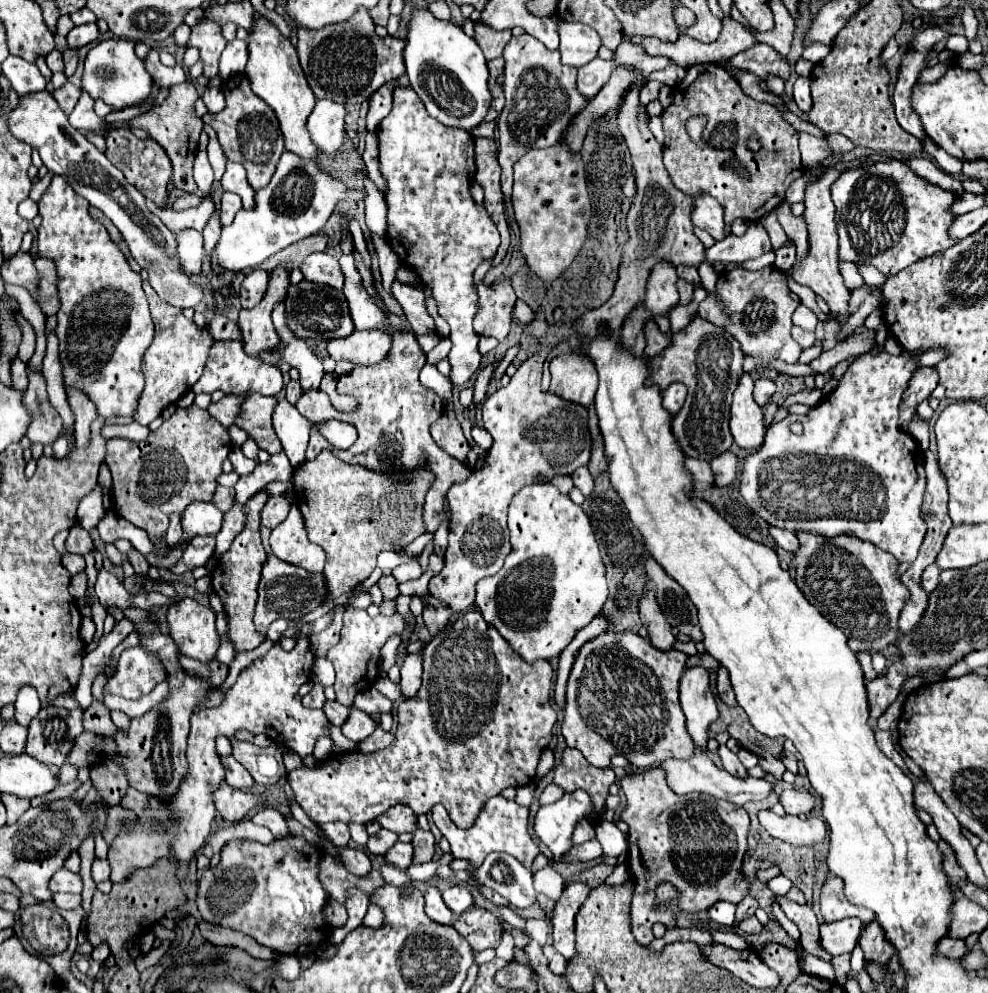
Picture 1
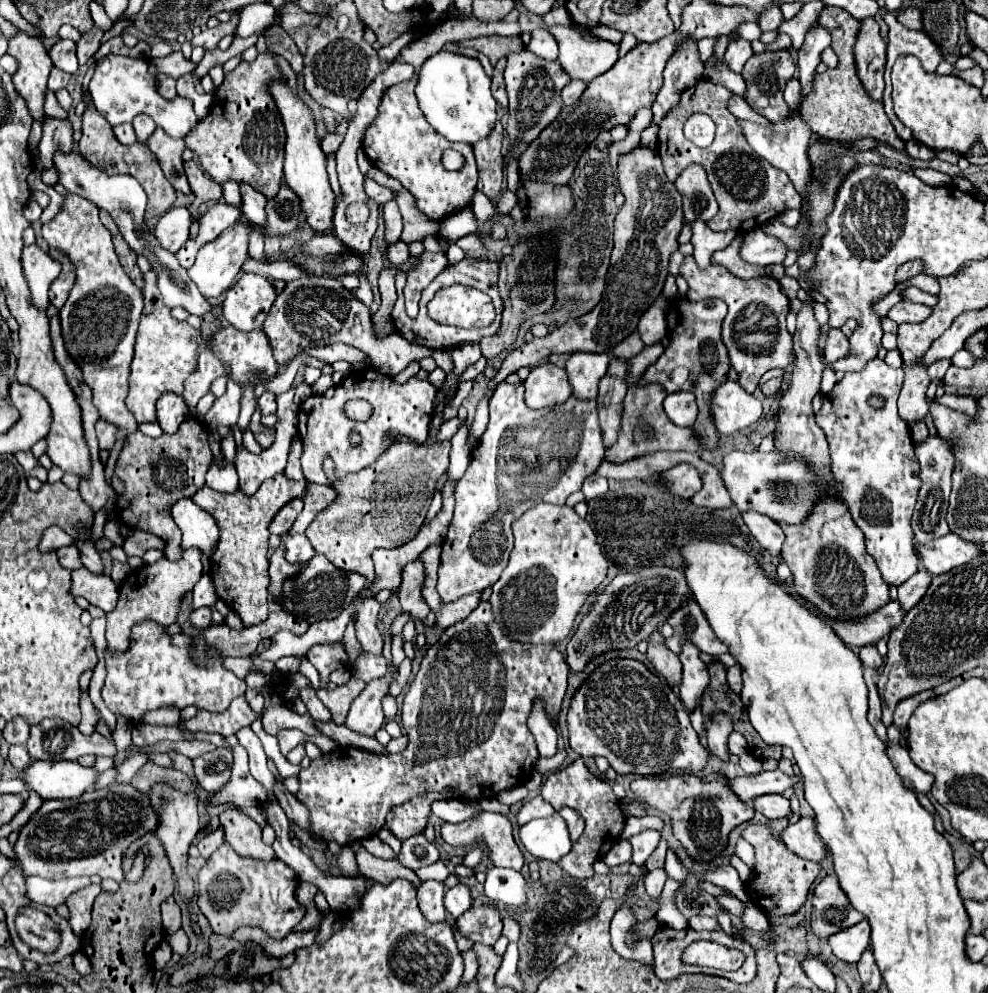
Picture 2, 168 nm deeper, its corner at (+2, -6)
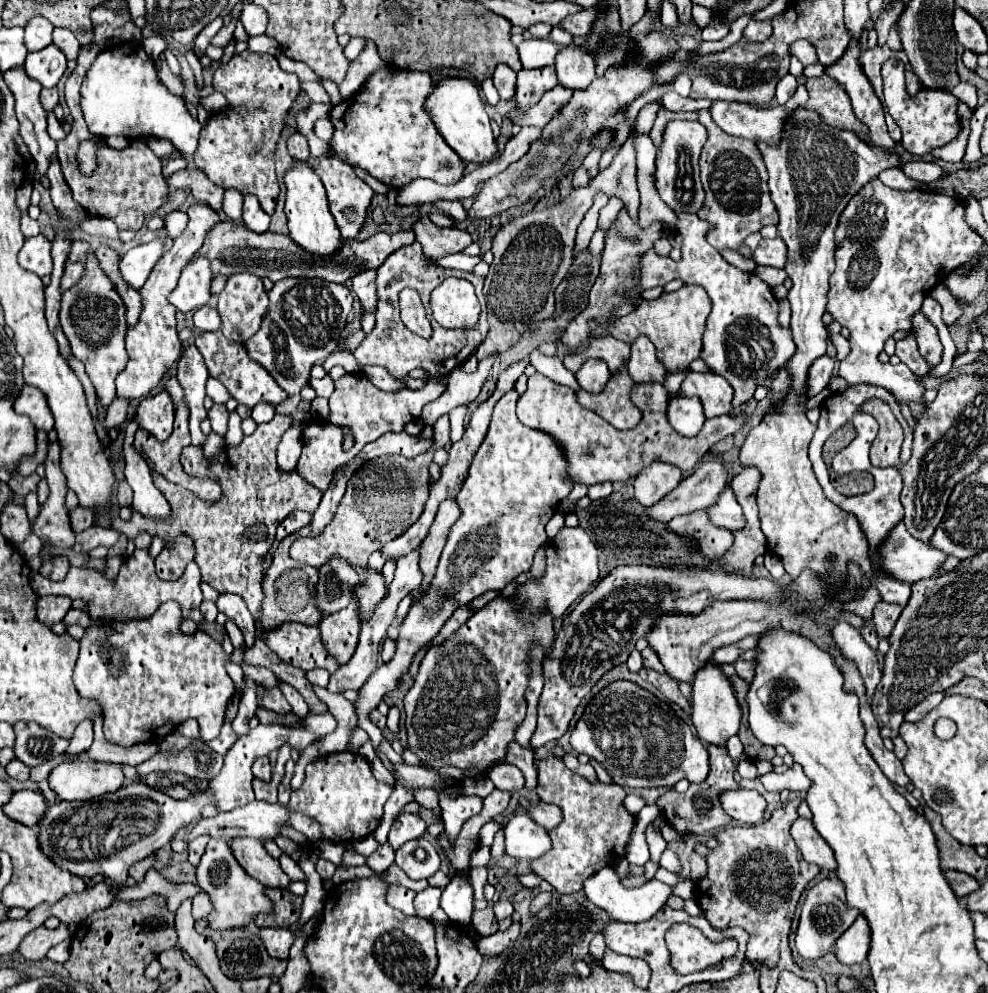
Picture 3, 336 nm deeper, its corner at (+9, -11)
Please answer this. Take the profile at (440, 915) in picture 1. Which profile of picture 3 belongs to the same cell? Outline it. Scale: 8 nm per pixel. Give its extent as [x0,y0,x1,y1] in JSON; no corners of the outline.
[414,887,442,919]

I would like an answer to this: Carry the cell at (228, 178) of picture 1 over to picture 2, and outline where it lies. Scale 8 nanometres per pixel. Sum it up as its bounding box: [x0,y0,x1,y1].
[241,184,267,226]

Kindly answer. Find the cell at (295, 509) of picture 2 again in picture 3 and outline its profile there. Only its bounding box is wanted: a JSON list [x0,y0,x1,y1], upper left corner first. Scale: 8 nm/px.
[276,511,310,541]

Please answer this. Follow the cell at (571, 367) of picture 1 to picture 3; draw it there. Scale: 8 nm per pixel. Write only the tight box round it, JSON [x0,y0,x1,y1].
[574,359,610,393]

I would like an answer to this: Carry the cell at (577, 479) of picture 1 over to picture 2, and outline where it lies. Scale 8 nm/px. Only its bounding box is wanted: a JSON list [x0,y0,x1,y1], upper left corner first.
[583,474,609,500]

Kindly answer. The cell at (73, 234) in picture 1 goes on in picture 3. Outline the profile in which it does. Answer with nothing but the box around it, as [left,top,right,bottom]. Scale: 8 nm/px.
[60,251,126,409]

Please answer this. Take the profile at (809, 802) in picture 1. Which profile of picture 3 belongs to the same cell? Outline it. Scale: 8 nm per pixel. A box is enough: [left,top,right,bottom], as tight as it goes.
[722,791,766,825]

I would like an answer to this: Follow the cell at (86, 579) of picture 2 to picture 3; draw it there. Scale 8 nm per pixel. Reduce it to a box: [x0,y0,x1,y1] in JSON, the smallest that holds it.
[38,595,70,627]

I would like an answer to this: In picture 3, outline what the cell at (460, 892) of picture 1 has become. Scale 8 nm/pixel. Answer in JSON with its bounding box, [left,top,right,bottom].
[440,877,472,925]

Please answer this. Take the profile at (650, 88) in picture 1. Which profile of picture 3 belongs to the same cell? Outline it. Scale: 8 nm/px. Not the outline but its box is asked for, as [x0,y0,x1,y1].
[584,149,602,177]

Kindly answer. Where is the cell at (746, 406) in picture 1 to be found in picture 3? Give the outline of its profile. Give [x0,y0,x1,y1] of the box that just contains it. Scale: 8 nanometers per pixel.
[682,371,734,419]

